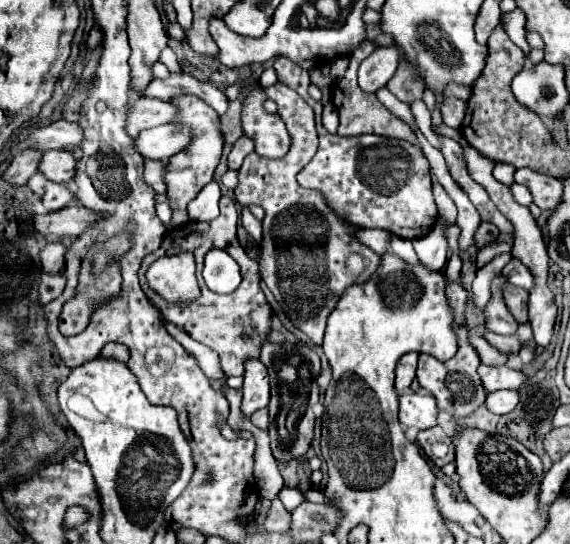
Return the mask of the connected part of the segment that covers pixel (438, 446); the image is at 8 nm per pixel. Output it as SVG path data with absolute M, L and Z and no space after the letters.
M428 428L428 430L420 430L418 432L418 444L422 446L424 454L438 466L442 468L444 464L454 460L454 444L452 438L440 428Z

